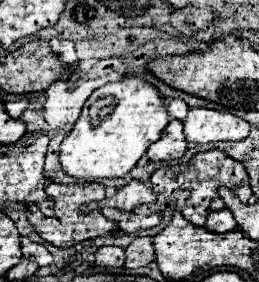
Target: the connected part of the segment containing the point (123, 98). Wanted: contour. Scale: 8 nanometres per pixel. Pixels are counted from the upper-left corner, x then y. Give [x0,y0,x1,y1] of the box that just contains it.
[60,76,170,180]

